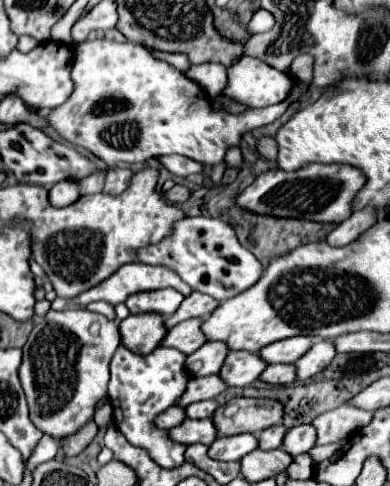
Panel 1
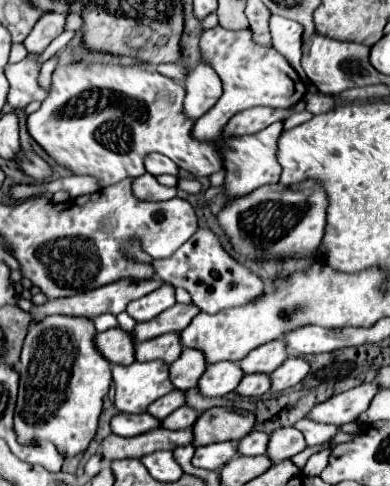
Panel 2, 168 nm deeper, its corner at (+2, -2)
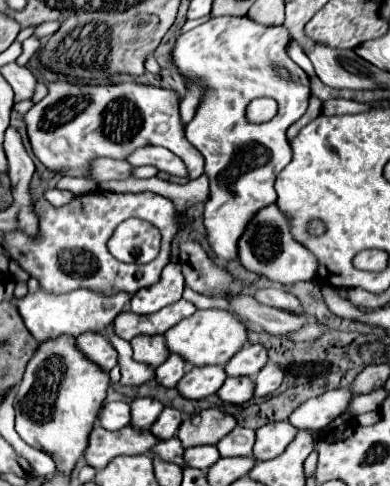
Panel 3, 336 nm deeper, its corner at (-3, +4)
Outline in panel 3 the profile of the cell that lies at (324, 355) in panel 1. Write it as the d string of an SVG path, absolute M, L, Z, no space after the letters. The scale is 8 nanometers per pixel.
M269 362L257 376L255 376L255 396L271 396L283 382L281 366Z

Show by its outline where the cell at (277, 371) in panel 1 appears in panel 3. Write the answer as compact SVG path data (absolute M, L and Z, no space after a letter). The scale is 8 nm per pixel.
M227 378L225 384L219 388L217 396L231 404L243 404L253 398L255 382L253 378Z

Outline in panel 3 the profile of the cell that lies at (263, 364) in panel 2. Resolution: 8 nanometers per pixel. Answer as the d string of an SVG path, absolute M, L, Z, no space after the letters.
M263 344L243 346L227 364L227 376L255 376L269 362L267 348Z

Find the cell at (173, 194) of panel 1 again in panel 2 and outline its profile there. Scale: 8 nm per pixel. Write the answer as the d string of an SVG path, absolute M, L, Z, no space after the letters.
M142 174L132 178L132 192L138 200L154 200L154 202L170 200L176 196L176 188L160 186L152 174Z

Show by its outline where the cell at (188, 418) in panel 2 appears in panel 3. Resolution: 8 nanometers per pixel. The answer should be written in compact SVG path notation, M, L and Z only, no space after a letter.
M165 408L161 412L161 416L157 418L157 422L151 426L151 432L157 436L157 438L163 438L163 440L169 440L173 436L177 436L177 430L183 422L183 412L177 410L177 408Z

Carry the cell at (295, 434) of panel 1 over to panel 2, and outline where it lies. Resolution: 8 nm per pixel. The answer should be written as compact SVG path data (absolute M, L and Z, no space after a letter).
M278 428L270 434L266 454L272 462L282 462L286 458L296 456L304 448L306 442L302 440L302 432L298 432L296 428Z

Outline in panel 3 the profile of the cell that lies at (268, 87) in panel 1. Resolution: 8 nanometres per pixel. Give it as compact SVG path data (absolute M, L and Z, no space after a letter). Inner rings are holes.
M219 16L203 22L201 26L179 36L173 48L173 62L185 78L197 78L207 88L203 102L199 104L195 118L187 124L185 136L187 140L203 154L205 172L211 182L211 194L205 204L205 228L209 236L209 244L217 258L231 260L237 258L237 240L243 234L247 222L255 216L255 212L271 202L275 202L275 178L277 174L291 162L291 146L287 142L287 128L305 114L309 100L309 76L287 56L285 48L291 40L291 34L285 26L263 26L253 22L251 18L235 18L235 16ZM287 68L289 78L283 78L277 70ZM267 96L279 104L279 112L273 120L265 124L249 124L245 120L245 108L251 100Z

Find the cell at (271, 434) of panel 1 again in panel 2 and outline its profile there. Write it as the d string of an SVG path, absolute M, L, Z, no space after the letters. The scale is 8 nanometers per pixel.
M254 430L254 432L246 434L242 440L238 440L236 454L238 456L260 456L260 454L266 454L266 440L268 440L268 434Z

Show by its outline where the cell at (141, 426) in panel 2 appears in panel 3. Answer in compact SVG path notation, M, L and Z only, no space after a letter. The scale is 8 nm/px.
M109 402L101 408L99 424L107 430L121 430L131 422L131 408L125 402Z

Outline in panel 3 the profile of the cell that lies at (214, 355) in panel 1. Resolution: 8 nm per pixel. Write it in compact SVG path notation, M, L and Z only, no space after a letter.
M171 354L157 368L157 382L167 388L175 388L185 372L187 372L187 362L183 362L183 358L179 358L179 354Z

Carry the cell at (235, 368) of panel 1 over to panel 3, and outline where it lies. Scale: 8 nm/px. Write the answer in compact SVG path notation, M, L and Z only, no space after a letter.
M191 366L177 384L177 390L185 398L201 400L215 394L225 380L227 374L223 374L223 366Z

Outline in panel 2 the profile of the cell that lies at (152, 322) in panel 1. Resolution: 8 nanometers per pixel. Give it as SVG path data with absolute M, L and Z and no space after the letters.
M112 328L94 336L96 350L110 362L128 366L134 362L134 338L122 328Z

